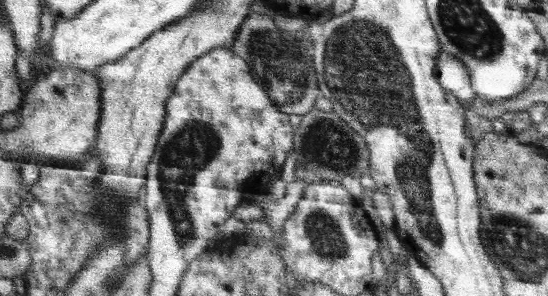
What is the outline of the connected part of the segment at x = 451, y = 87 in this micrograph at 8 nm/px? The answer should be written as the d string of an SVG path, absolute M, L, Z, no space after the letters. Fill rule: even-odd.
M440 52L438 58L438 82L450 96L460 98L462 102L472 102L476 98L470 84L470 74L464 64L444 52Z

